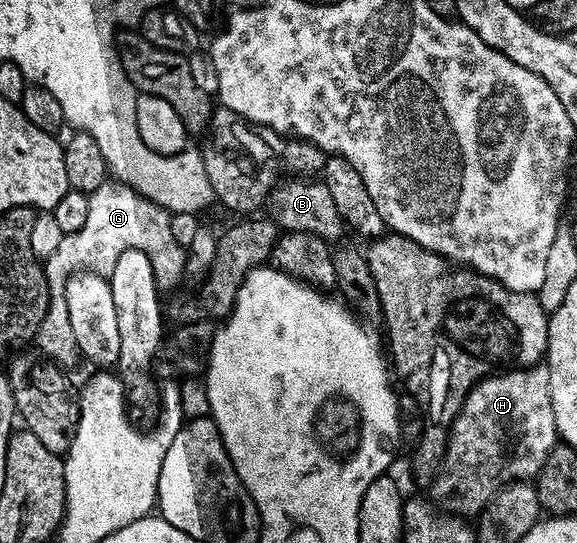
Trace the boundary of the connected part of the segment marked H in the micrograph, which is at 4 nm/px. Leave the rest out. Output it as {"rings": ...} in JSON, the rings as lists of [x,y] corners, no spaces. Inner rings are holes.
{"rings":[[[539,362],[529,368],[514,366],[499,372],[502,372],[499,376],[491,374],[479,380],[464,398],[457,418],[448,426],[442,469],[428,488],[429,495],[440,502],[445,511],[463,518],[477,517],[486,503],[506,484],[526,482],[537,477],[548,454],[560,440],[552,410],[550,369],[545,363]]]}

